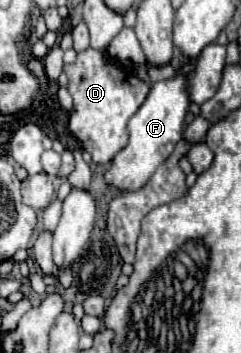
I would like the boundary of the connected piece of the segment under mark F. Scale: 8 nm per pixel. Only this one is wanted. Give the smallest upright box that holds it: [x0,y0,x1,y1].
[105,59,197,191]

